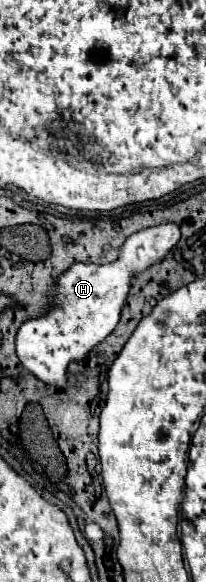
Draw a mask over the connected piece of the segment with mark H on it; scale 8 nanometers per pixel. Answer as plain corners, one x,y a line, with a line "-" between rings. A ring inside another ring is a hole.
160,224
144,228
126,238
120,248
120,256
110,264
74,264
66,270
58,282
54,296
54,308
48,316
38,320
26,320
16,336
16,354
22,366
34,374
40,382
66,390
68,384
68,364
84,360
94,346
106,340
120,322
120,312
126,304
126,296
132,288
132,280
158,264
170,248
180,240
180,230
176,224

